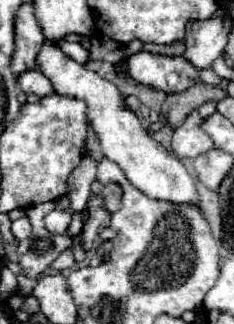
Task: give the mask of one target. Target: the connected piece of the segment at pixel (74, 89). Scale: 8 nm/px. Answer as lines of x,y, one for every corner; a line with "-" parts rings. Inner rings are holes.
52,40
44,42
36,60
36,70
40,70
46,78
50,78
58,94
82,98
88,104
86,116
96,136
100,138
104,156
122,168
124,176
134,188
138,188
140,192
144,192
154,200
166,200
172,204
192,204
200,208
200,196
192,176
186,172
186,168
180,164
178,158
174,158
162,144
158,144
146,132
136,114
124,108
124,98
120,96
118,88
112,82
100,78
96,72
90,72
82,64
74,62
60,48
56,48

